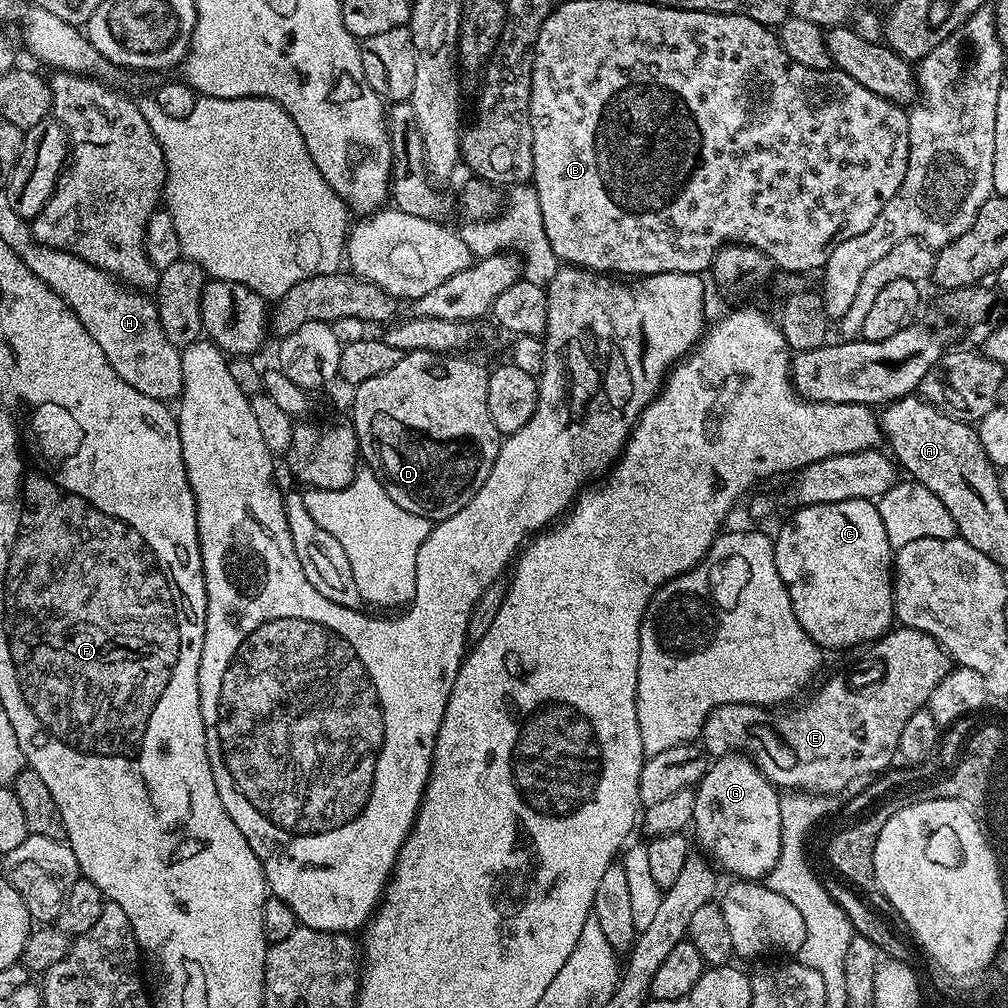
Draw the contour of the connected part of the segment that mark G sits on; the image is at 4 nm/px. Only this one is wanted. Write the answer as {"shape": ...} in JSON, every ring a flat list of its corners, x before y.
{"shape":[[733,754,717,756,709,763,708,772,700,779,695,794,696,801,692,811,691,827,696,828,696,840,709,852,707,855,721,869,724,867,726,871,733,872,733,877,757,882,763,881,768,872,774,870,782,846,781,793,776,785,770,783,761,774,758,766,747,755]]}

